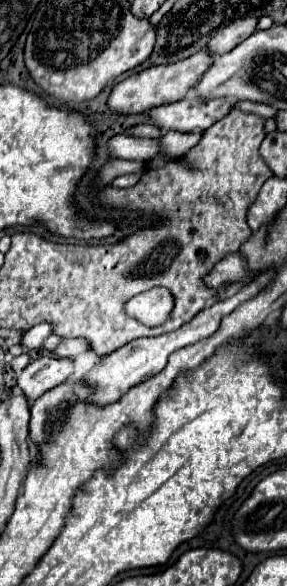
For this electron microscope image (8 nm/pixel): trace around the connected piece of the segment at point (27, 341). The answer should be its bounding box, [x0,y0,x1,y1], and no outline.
[21,322,51,350]

